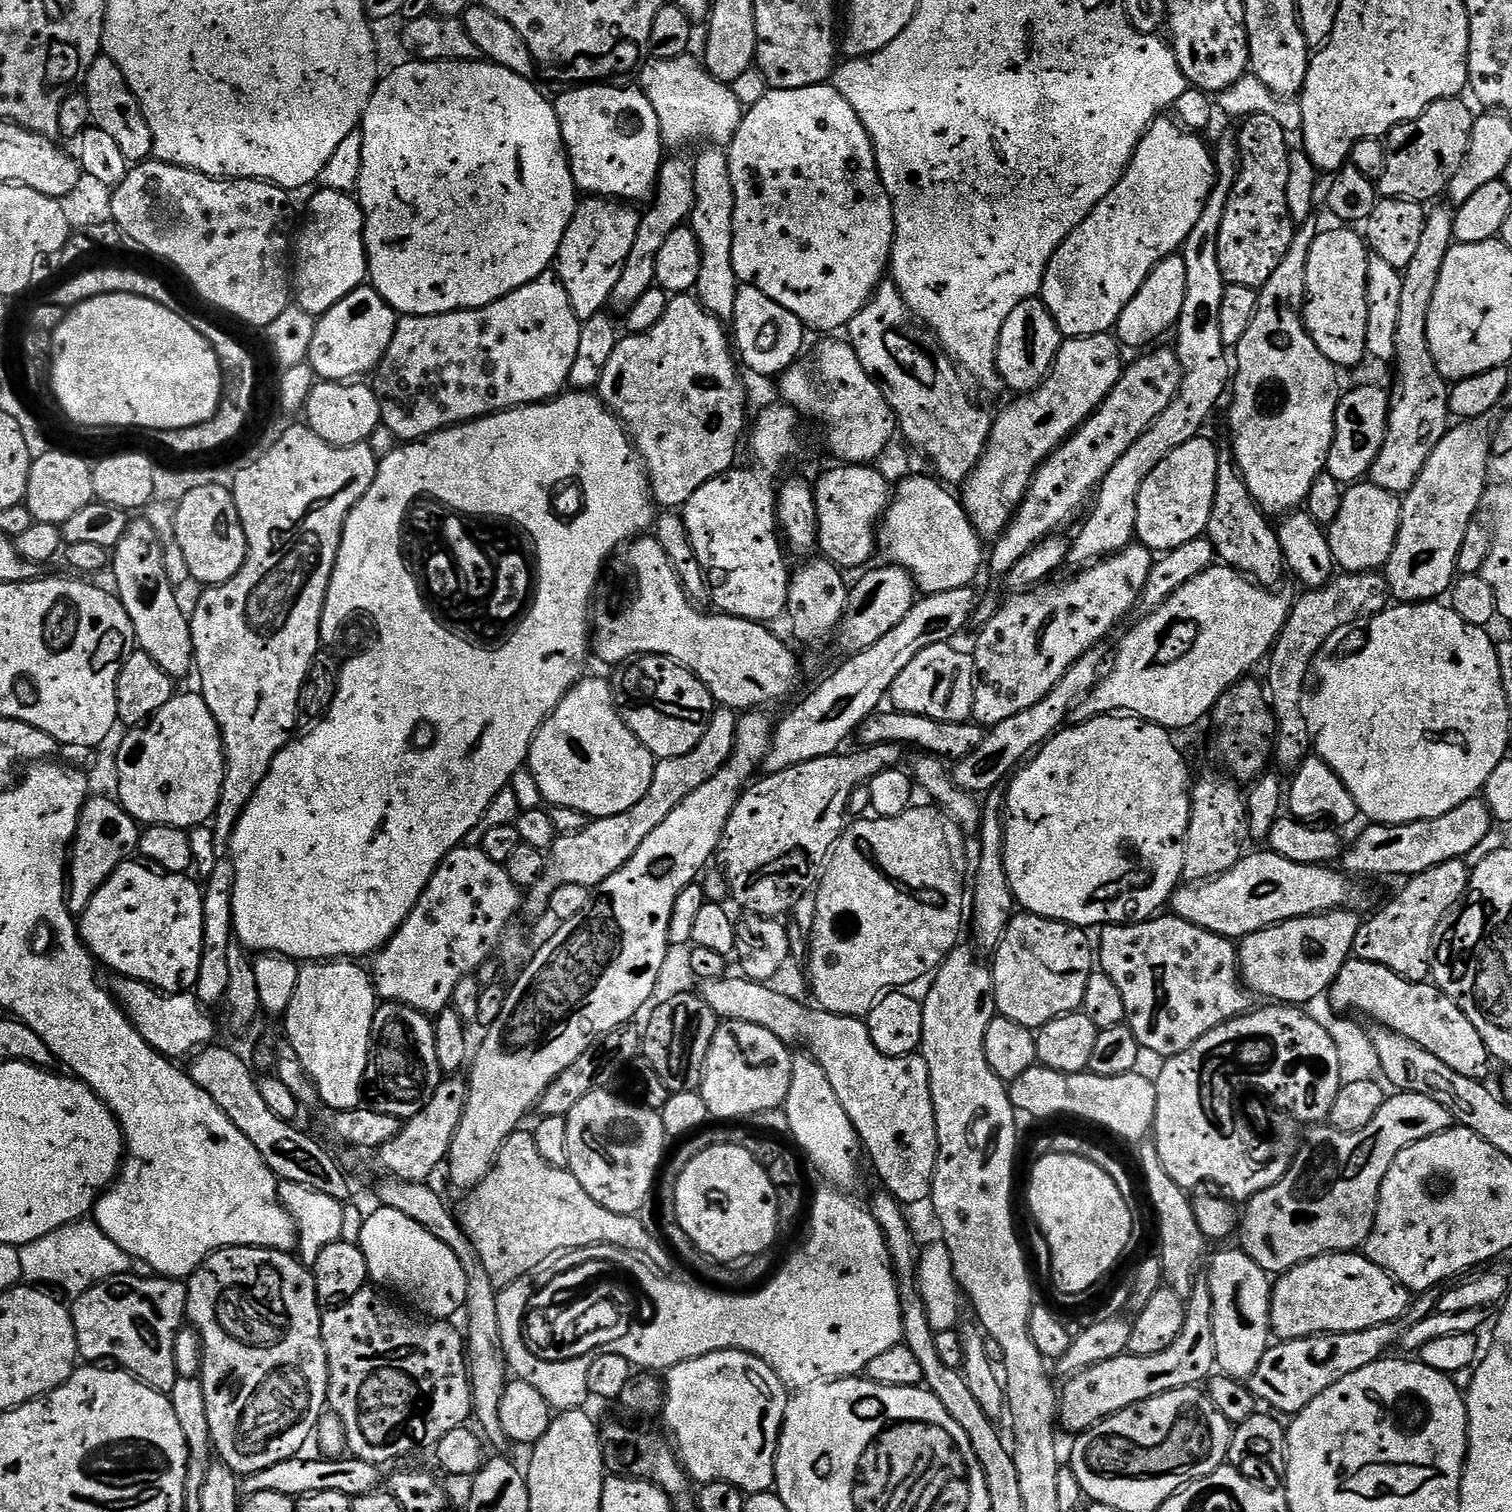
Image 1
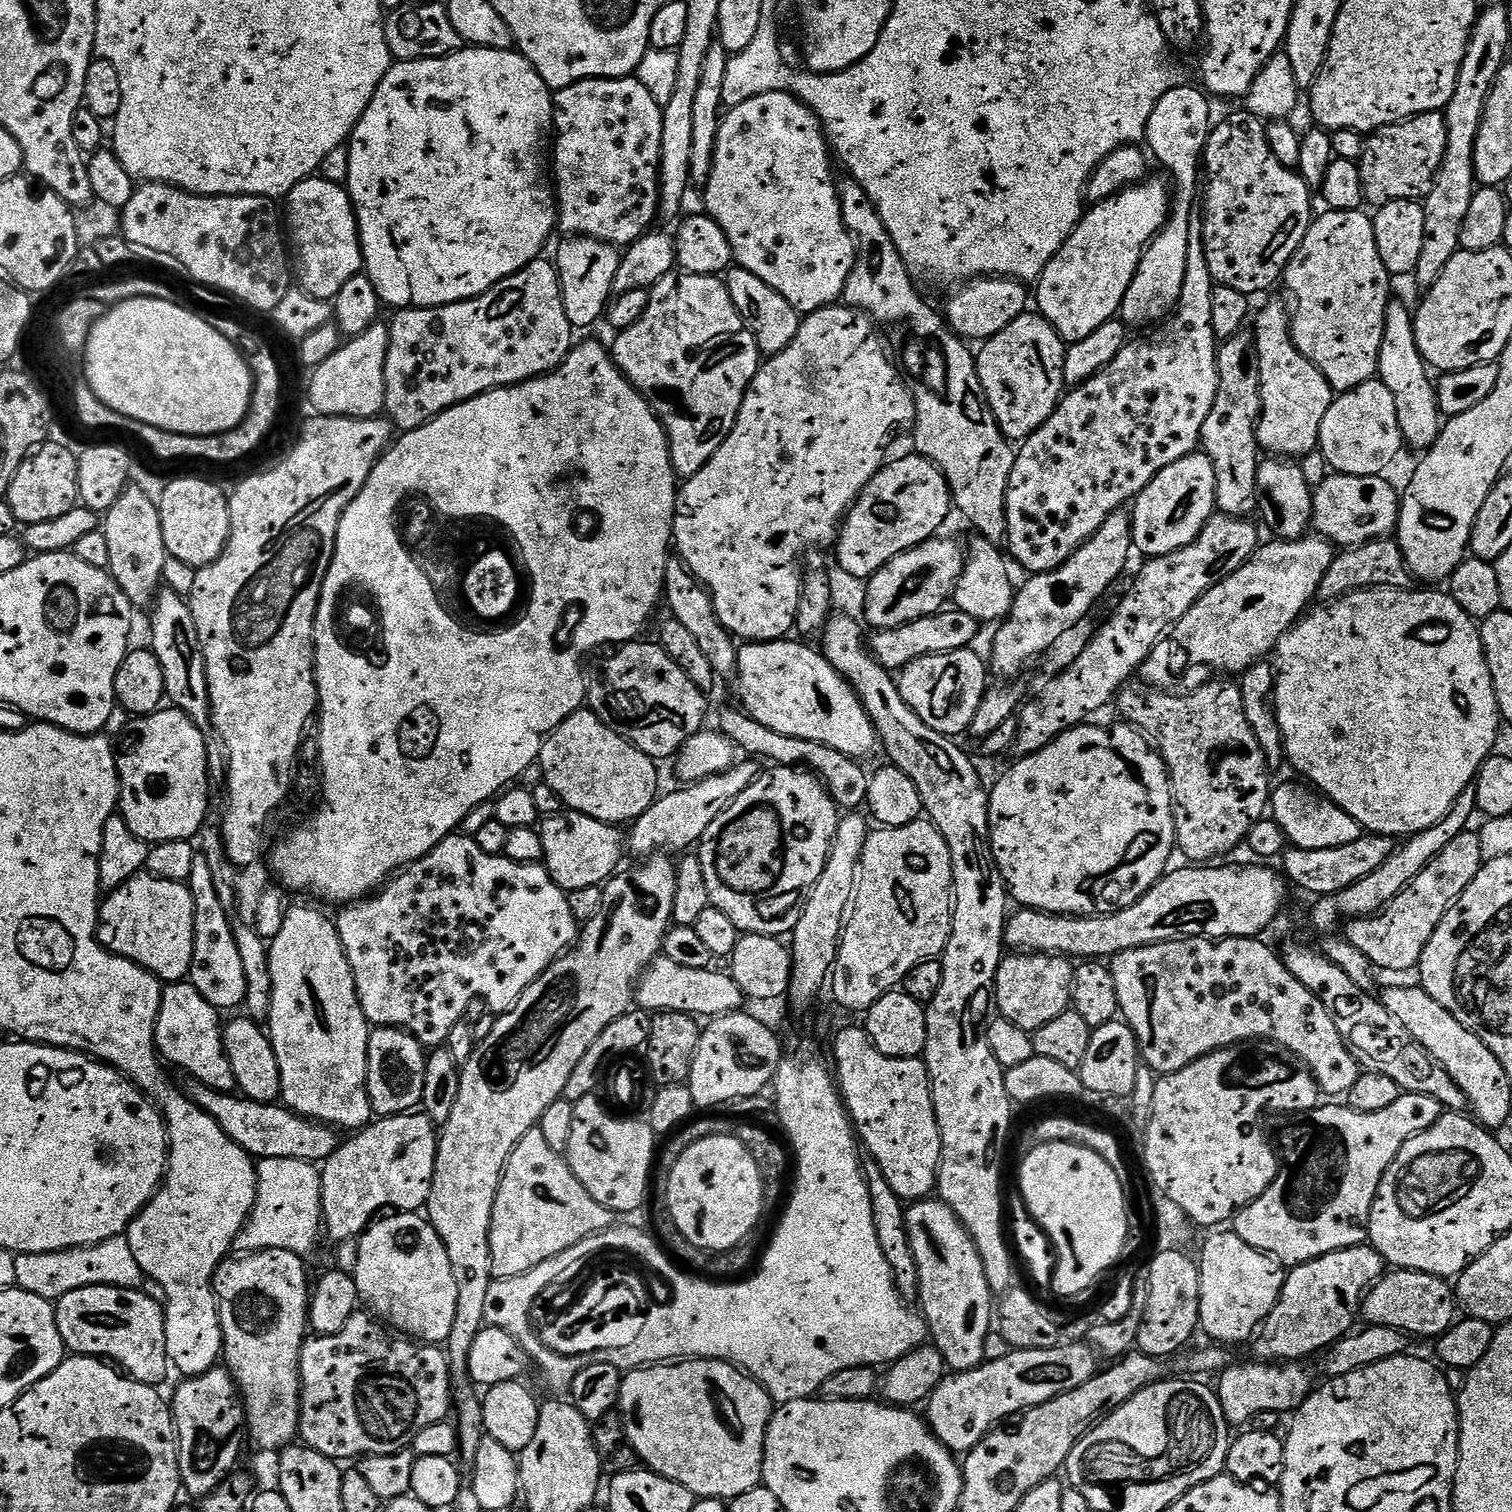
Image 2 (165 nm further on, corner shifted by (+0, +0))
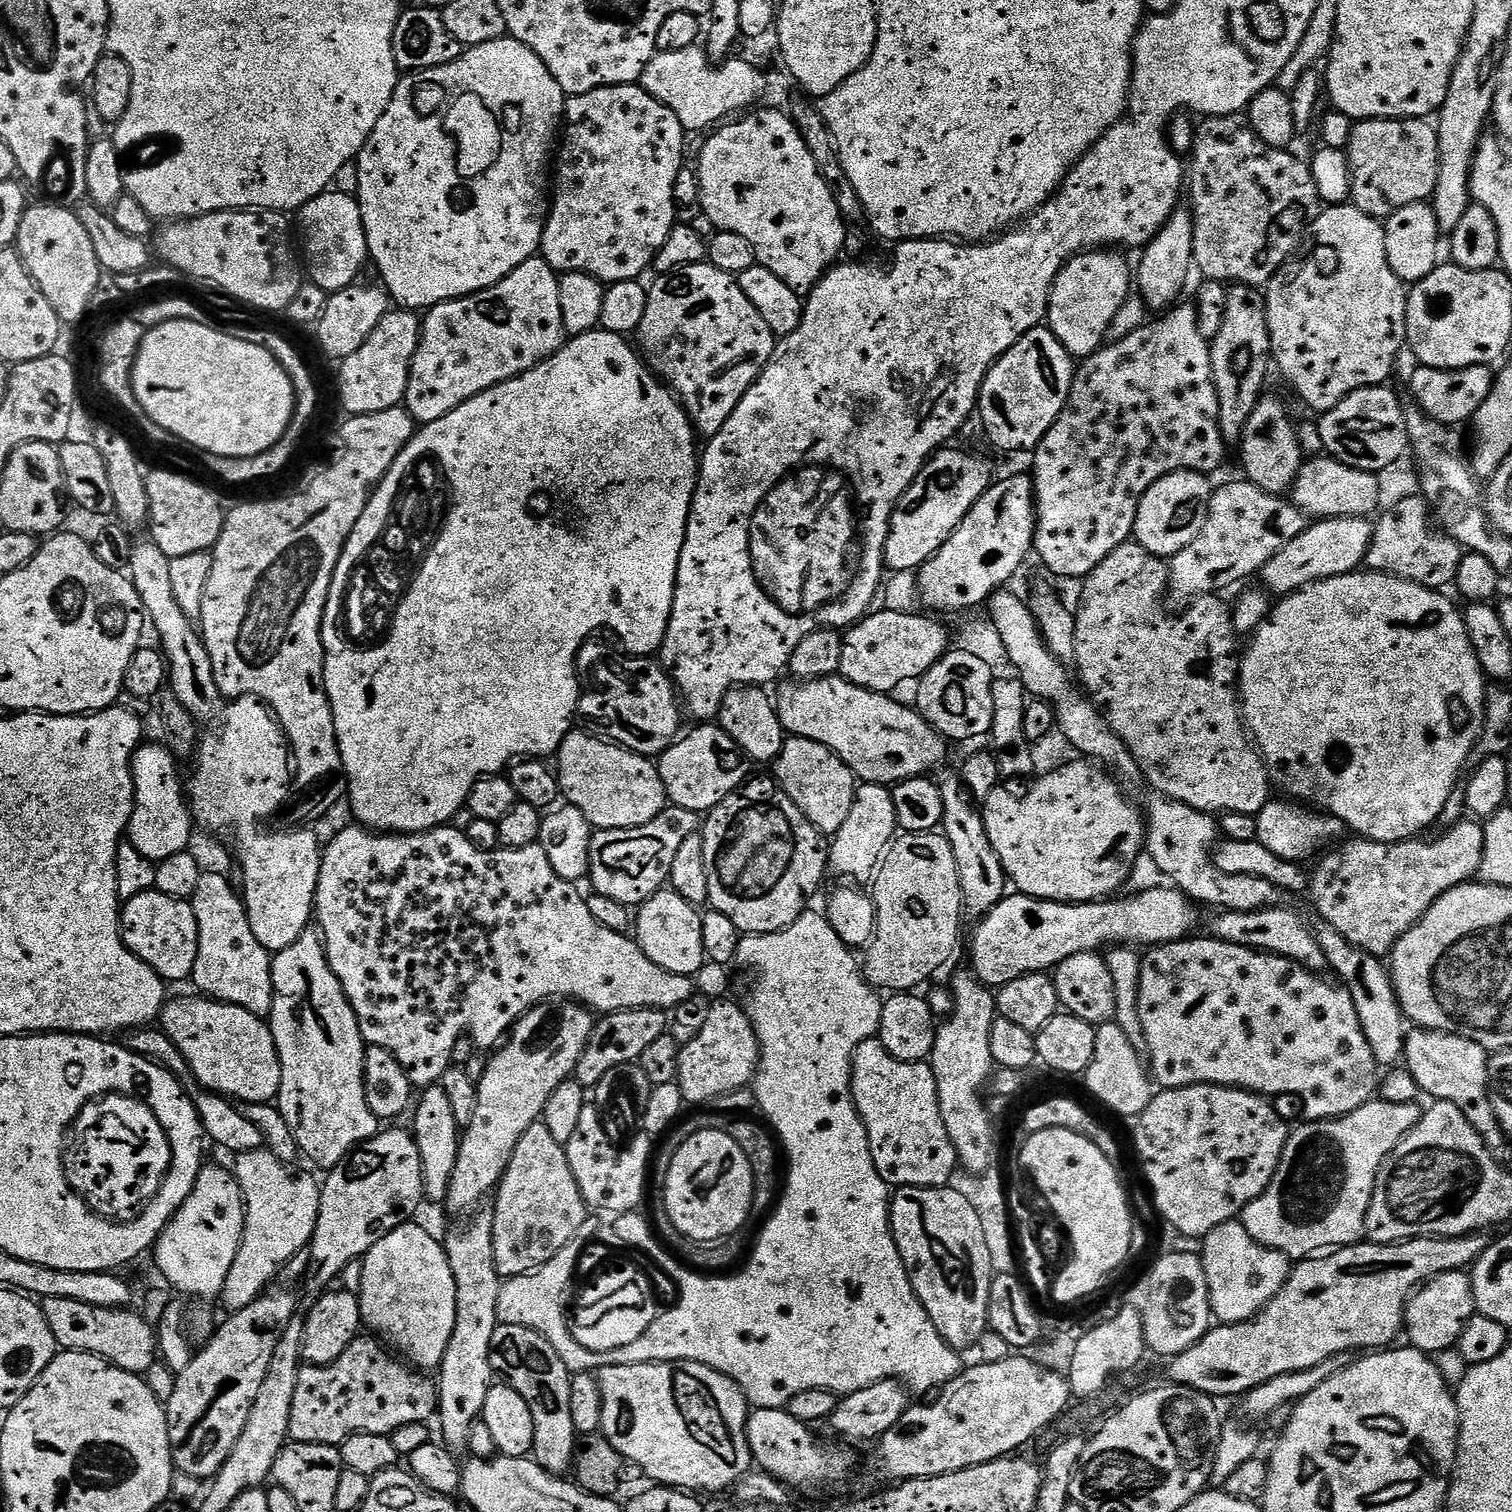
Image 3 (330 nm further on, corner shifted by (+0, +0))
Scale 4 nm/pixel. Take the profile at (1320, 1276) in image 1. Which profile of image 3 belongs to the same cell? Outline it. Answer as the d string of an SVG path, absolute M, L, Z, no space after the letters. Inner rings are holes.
M1467 1271L1443 1272L1423 1285L1404 1309L1404 1328L1411 1347L1420 1352L1435 1354L1457 1347L1466 1322L1476 1312L1472 1293L1472 1277Z

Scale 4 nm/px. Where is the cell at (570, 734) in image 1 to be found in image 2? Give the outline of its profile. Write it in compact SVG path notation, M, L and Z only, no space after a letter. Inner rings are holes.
M590 710L570 714L544 737L538 768L544 771L543 783L550 785L554 794L558 794L565 809L581 812L606 824L624 826L624 823L635 822L658 799L660 774L657 761L610 730L610 726L606 726L606 722L602 722Z

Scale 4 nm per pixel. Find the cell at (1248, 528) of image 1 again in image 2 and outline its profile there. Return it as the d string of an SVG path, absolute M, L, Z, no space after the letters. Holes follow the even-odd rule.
M1245 330L1234 338L1223 341L1216 354L1216 365L1220 385L1216 401L1210 410L1210 418L1206 418L1206 426L1202 426L1200 448L1214 466L1217 509L1226 516L1248 518L1258 508L1258 466L1262 459L1262 449L1256 441L1256 427L1260 425L1260 356L1256 352L1255 335Z

